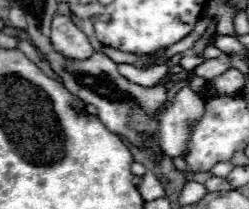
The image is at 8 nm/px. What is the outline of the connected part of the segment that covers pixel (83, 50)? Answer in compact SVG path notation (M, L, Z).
M54 16L52 20L52 44L66 58L88 58L94 48L88 36L72 22L70 16Z

